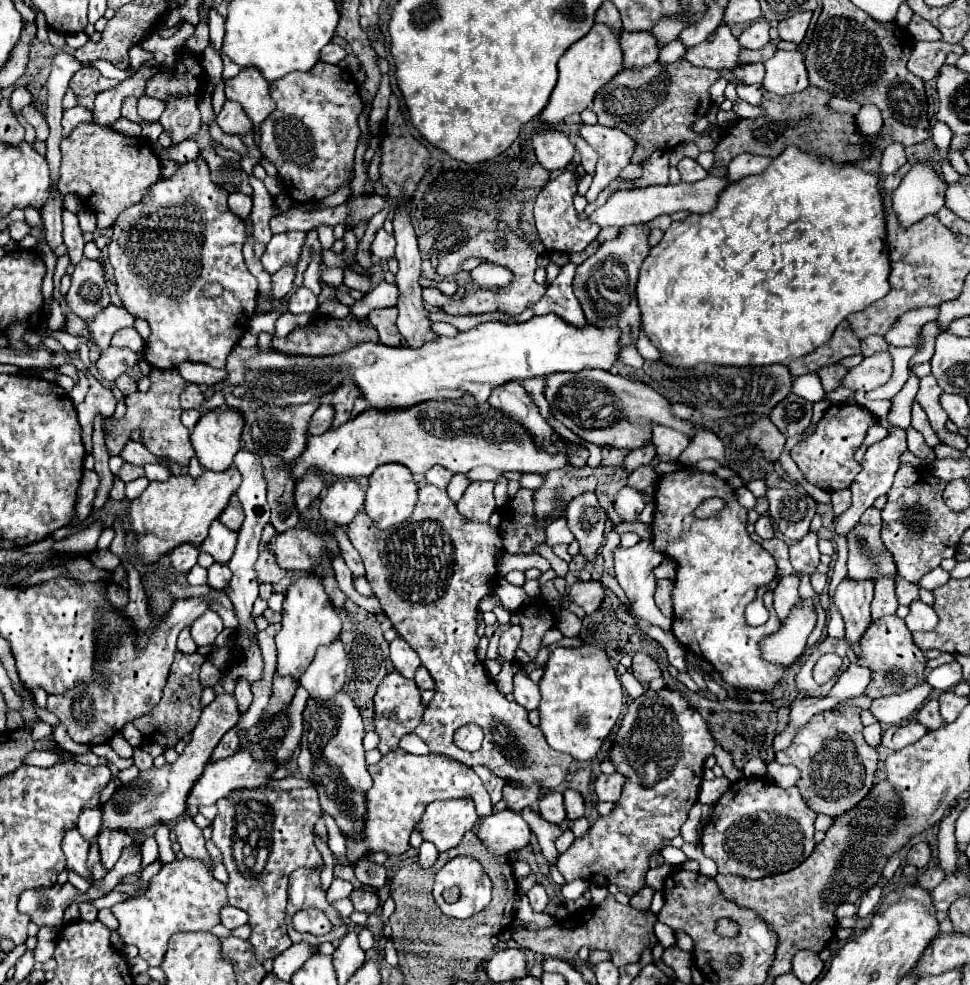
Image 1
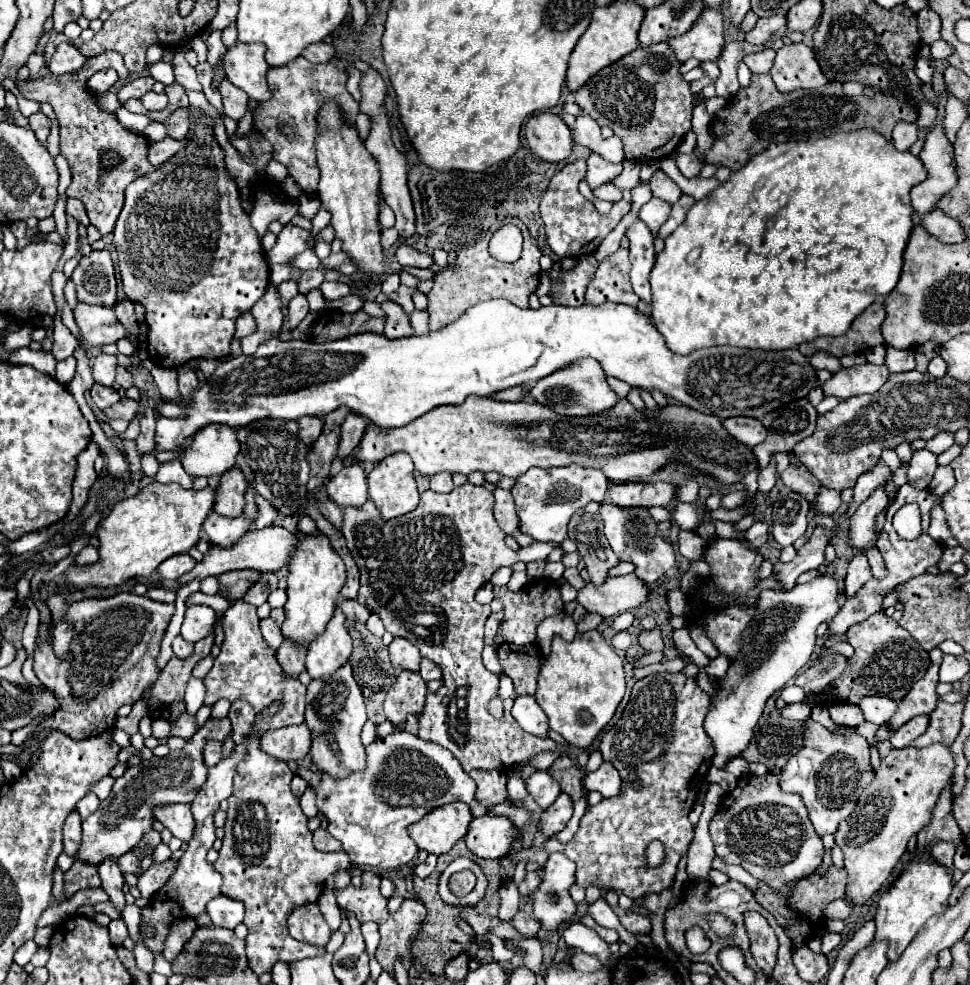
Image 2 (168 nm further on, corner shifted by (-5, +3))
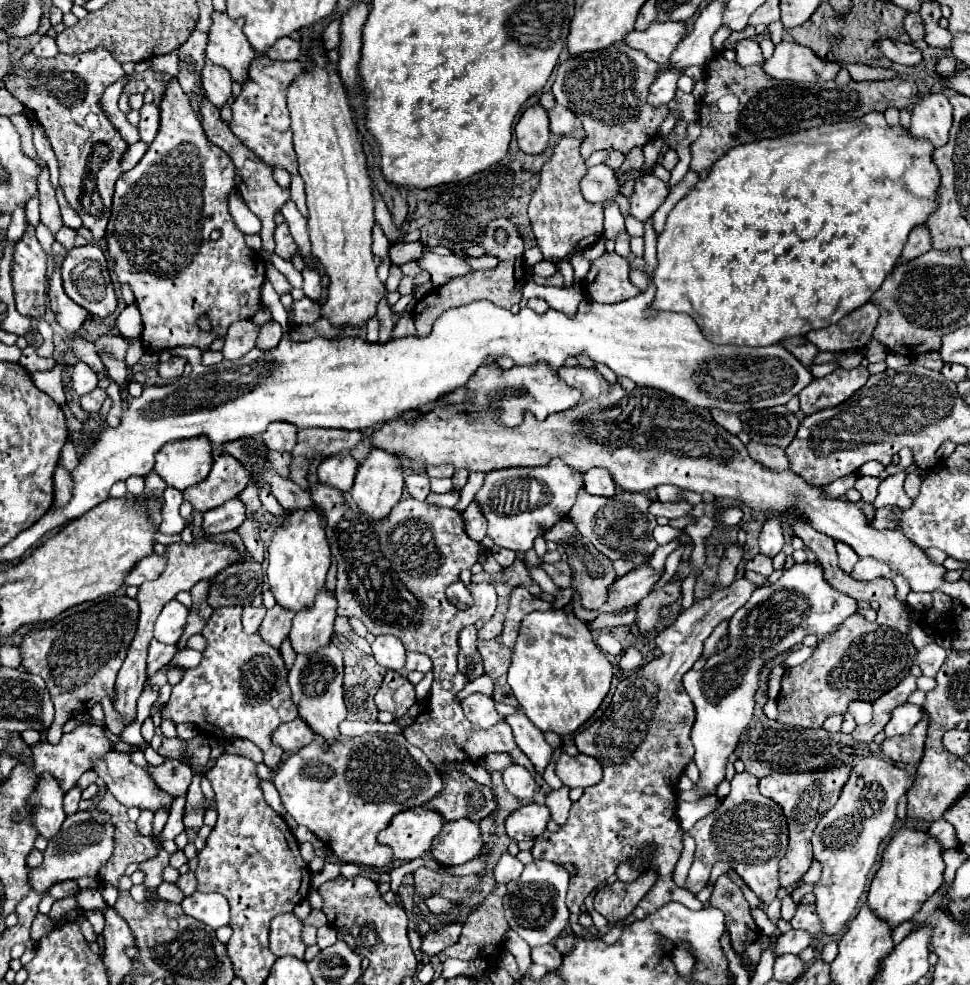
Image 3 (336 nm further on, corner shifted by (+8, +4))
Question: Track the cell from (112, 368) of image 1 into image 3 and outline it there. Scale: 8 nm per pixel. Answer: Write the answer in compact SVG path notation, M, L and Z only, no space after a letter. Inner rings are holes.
M77 362L75 368L73 368L73 376L71 376L71 382L73 382L73 392L77 396L83 396L91 390L97 388L97 374L85 364L85 362Z

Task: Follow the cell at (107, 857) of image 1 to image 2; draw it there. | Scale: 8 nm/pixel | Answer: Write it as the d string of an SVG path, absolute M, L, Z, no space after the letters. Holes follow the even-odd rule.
M104 861L102 865L98 865L98 873L100 873L100 879L102 879L102 889L110 897L110 903L116 907L118 913L122 913L124 907L126 907L126 899L124 899L124 893L122 893L124 879L122 879L122 873L120 873L116 861Z

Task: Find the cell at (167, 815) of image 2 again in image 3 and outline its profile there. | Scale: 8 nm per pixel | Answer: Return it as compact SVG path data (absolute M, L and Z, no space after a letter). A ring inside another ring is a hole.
M111 750L93 770L105 780L109 792L127 808L137 806L139 810L149 810L153 814L161 808L171 808L173 796L167 796L167 792L157 788L147 772L135 766L125 752Z

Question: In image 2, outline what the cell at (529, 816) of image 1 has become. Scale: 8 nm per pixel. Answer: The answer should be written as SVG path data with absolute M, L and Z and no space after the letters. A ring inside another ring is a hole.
M552 853L548 863L544 865L544 877L536 893L532 893L532 911L540 923L540 927L550 935L572 923L576 917L576 903L570 897L570 887L576 883L576 865L562 853Z

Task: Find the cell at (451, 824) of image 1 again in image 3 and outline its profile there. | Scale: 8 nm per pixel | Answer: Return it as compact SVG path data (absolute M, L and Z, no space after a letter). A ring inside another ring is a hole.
M411 808L407 812L401 812L395 820L391 820L391 824L383 832L379 832L379 842L393 848L395 860L407 862L407 860L419 858L431 850L431 844L437 838L437 834L441 832L443 824L445 824L445 818L439 812L433 812L431 808Z

